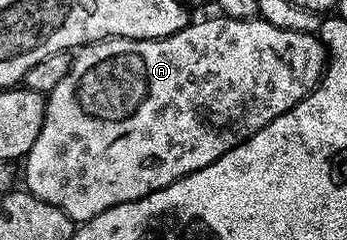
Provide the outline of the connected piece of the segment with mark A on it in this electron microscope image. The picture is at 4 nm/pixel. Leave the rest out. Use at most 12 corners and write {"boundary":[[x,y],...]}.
{"boundary":[[316,34],[81,46],[23,159],[83,224],[290,112]]}

